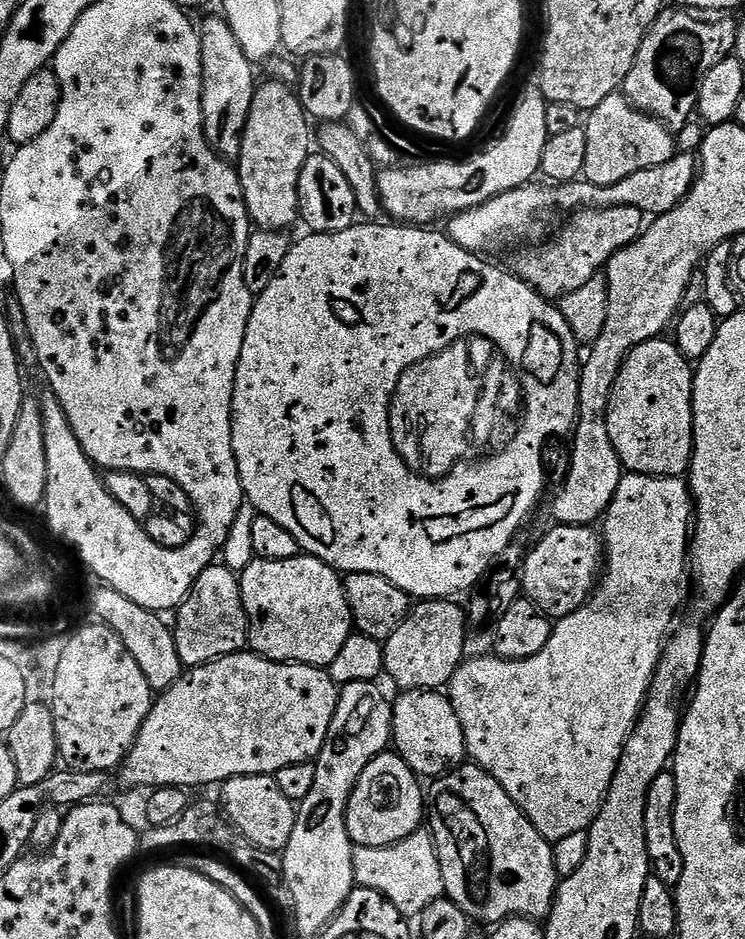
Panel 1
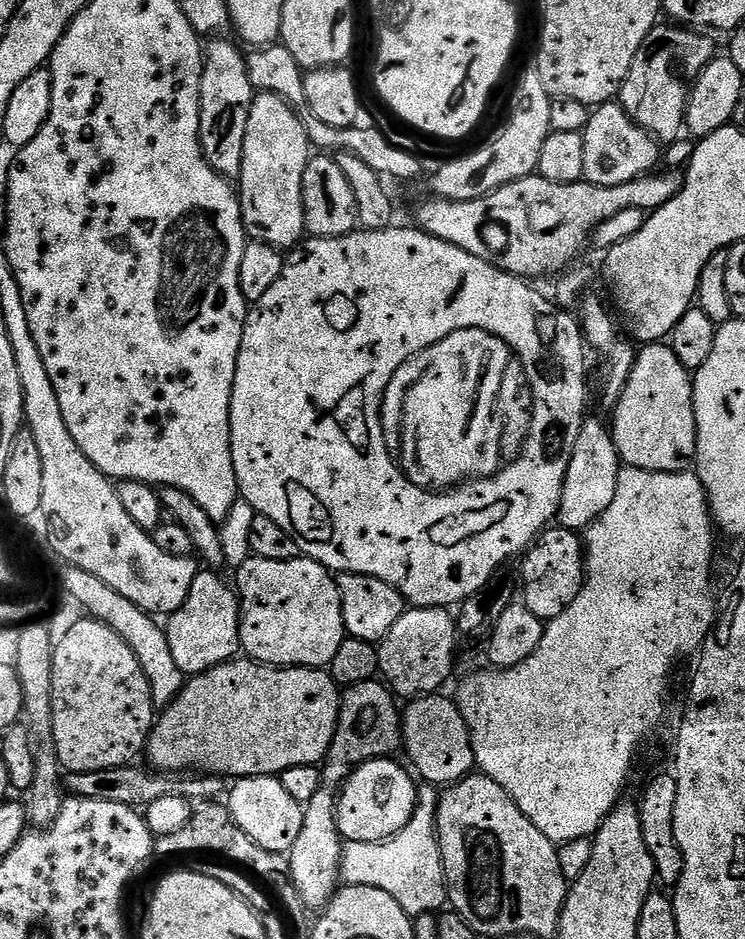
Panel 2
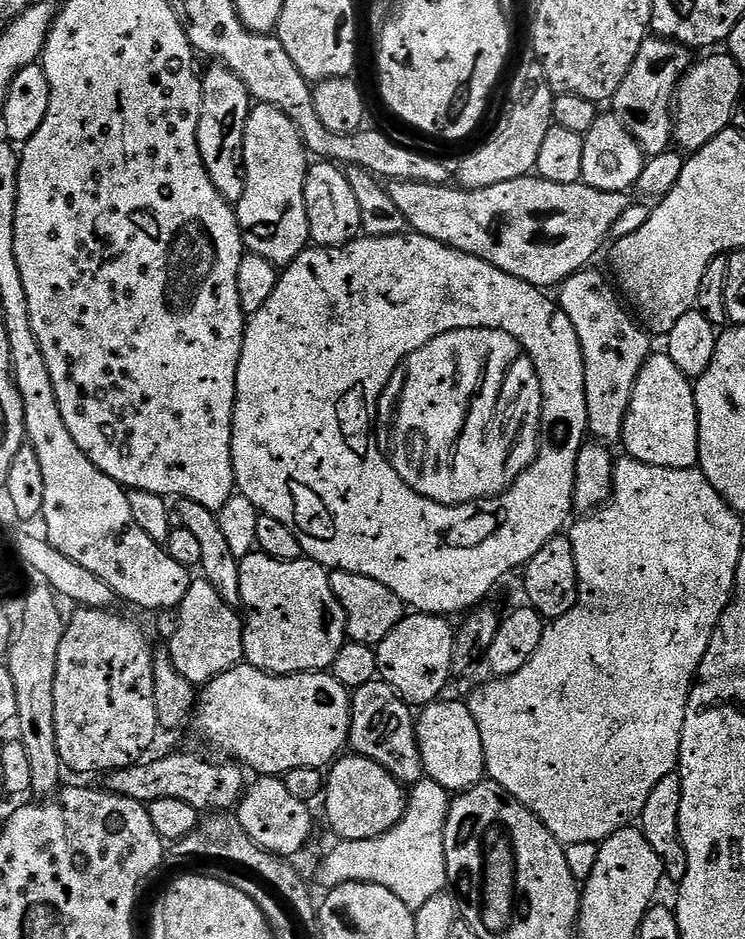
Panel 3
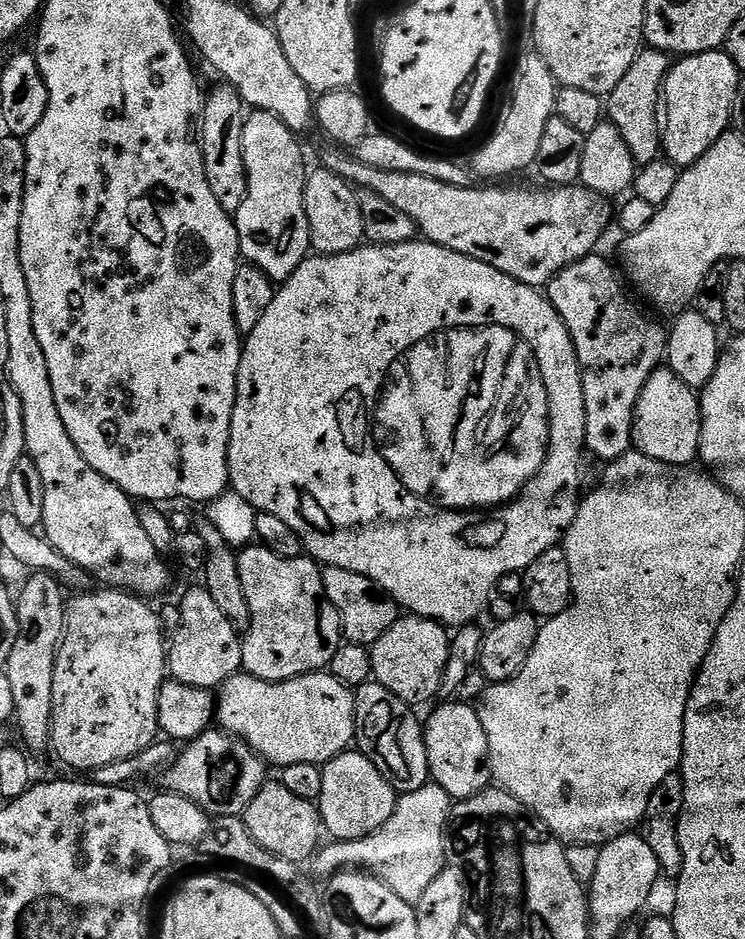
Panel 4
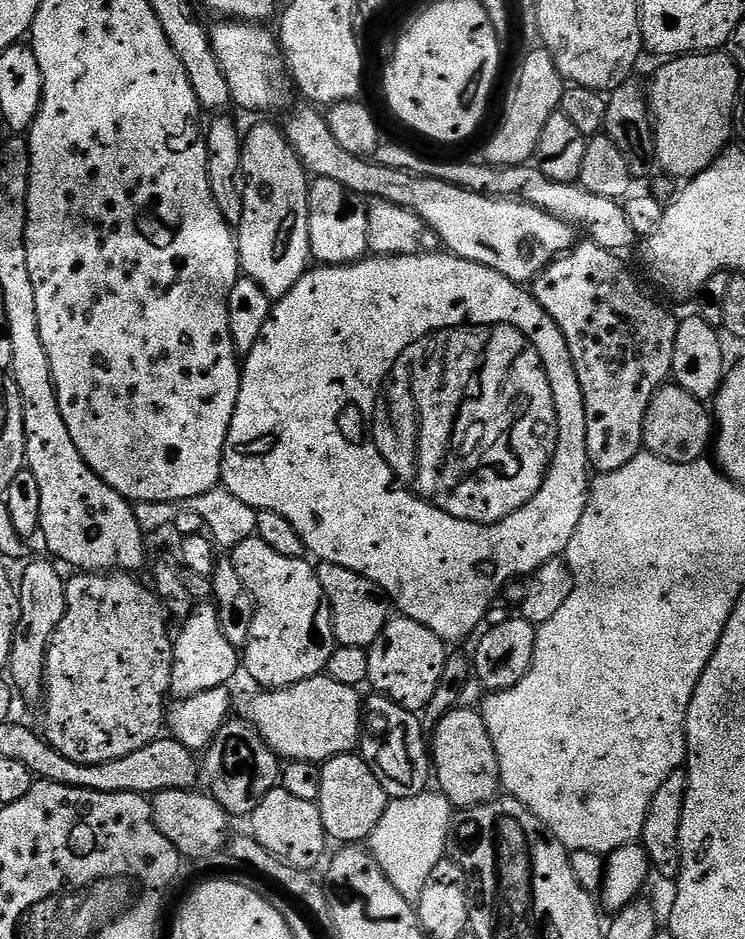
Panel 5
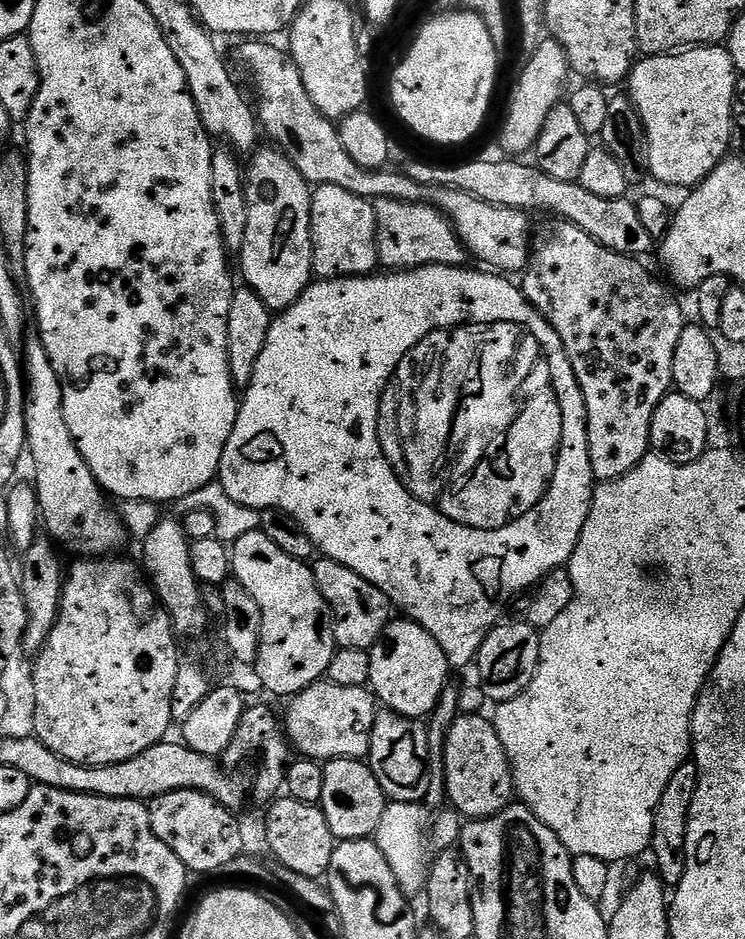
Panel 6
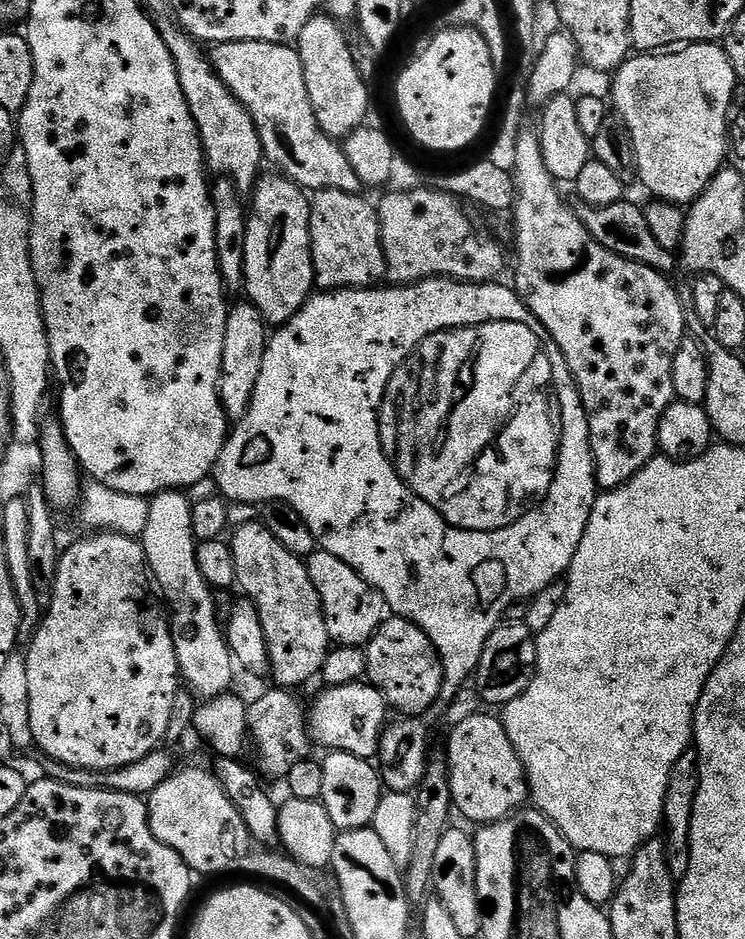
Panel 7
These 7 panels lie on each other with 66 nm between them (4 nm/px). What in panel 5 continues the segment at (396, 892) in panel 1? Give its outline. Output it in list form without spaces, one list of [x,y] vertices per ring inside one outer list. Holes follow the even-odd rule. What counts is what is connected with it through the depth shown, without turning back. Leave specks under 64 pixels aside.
[[[425,790],[414,798],[389,799],[378,826],[368,835],[366,847],[402,898],[419,900],[434,866],[445,859],[453,815],[452,803],[439,790]]]

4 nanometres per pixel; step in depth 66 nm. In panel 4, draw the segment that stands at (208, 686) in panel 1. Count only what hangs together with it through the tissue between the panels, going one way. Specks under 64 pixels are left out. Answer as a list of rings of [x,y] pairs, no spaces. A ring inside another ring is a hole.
[[[327,671],[289,680],[259,680],[247,674],[231,676],[218,689],[215,719],[231,736],[245,740],[277,769],[310,762],[321,766],[349,751],[356,738],[356,697]]]

